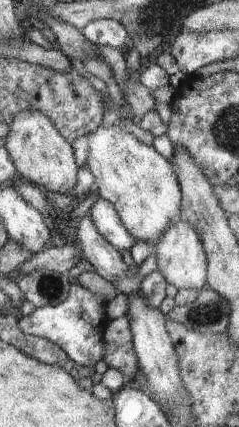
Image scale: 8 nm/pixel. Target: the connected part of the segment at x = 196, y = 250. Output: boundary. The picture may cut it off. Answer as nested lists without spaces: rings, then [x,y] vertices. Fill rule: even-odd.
[[[182,218],[175,222],[153,247],[157,269],[163,273],[169,284],[178,290],[203,290],[208,285],[208,254],[197,228]]]

